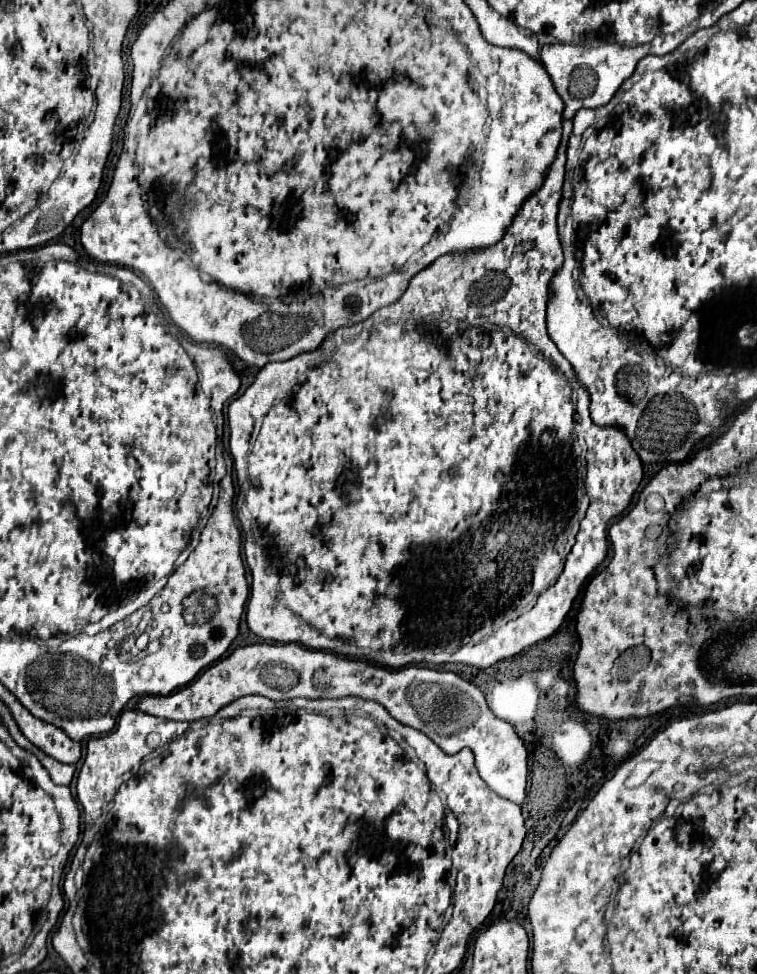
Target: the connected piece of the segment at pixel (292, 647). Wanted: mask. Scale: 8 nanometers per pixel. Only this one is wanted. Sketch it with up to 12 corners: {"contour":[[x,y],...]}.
{"contour":[[250,644],[134,710],[200,720],[248,694],[360,696],[518,806],[528,752],[478,686],[298,644]]}

